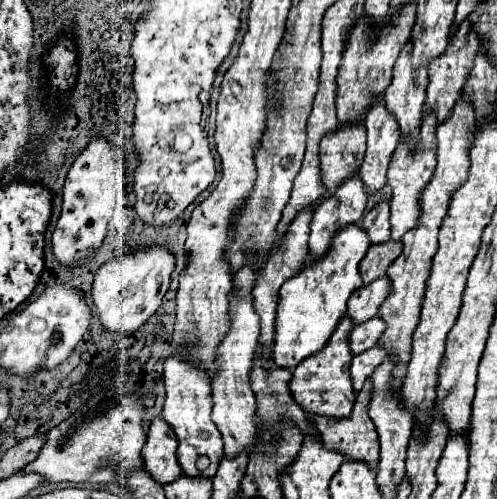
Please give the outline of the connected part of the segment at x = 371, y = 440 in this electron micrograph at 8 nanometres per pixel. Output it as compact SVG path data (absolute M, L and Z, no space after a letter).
M366 379L362 391L356 393L356 403L352 407L350 417L342 417L342 419L334 419L334 417L324 417L324 415L316 415L314 423L324 439L324 445L330 449L340 449L344 455L348 455L350 459L360 459L366 461L370 467L378 465L380 459L380 443L378 443L378 433L374 429L372 419L368 417L368 403L372 397L372 381Z

